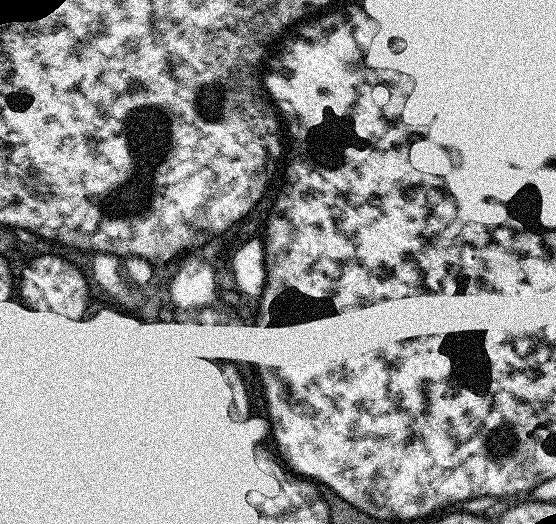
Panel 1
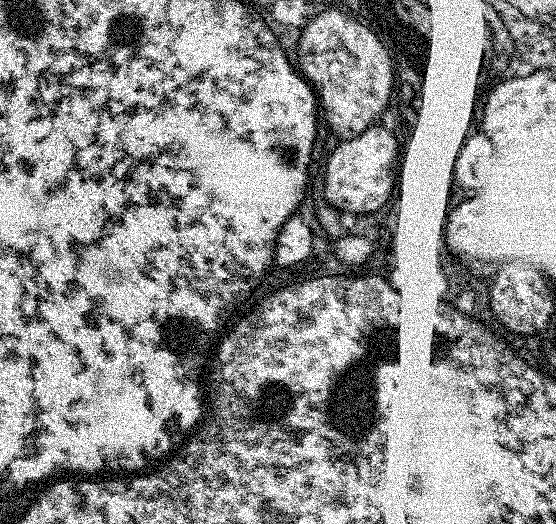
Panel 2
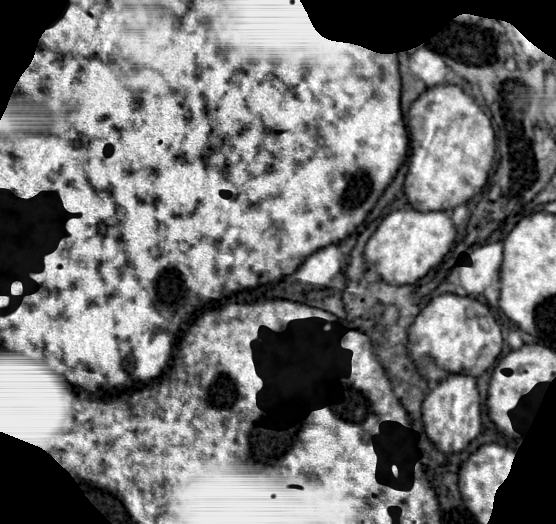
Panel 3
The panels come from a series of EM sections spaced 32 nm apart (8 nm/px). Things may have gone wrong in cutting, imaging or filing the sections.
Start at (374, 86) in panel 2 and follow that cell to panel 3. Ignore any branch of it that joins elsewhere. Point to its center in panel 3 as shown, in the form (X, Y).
(453, 150)

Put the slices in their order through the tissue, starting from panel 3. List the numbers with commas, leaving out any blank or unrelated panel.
3, 2, 1

